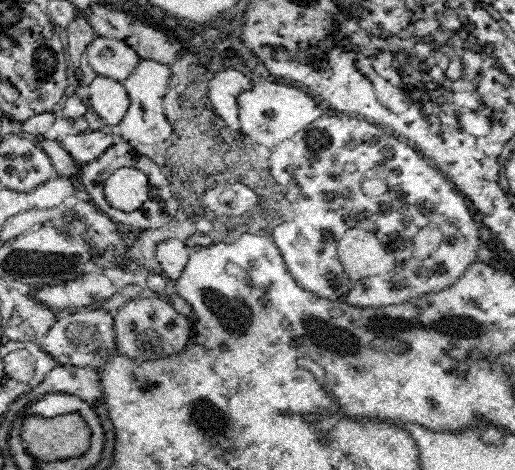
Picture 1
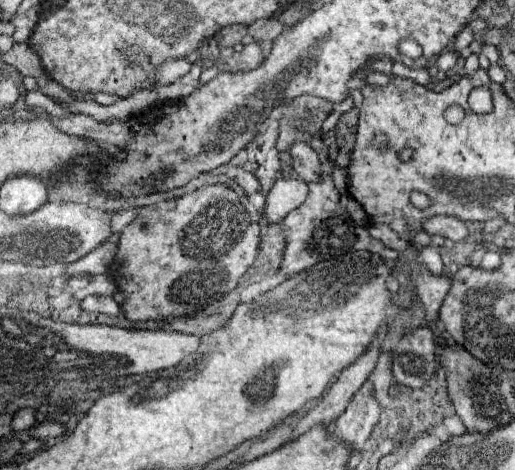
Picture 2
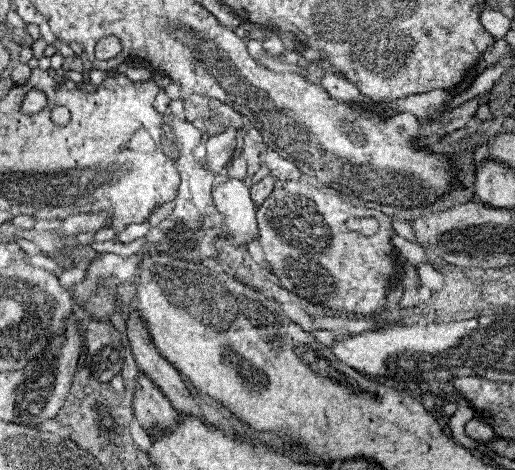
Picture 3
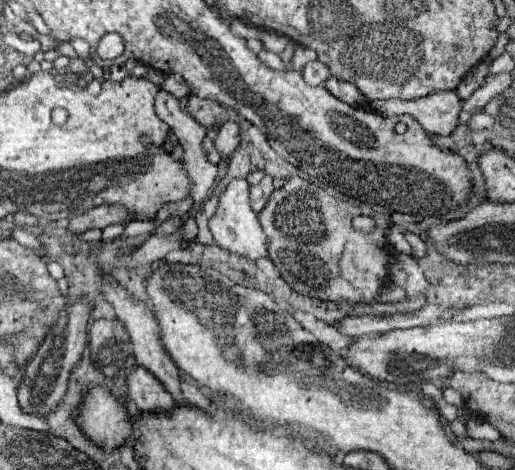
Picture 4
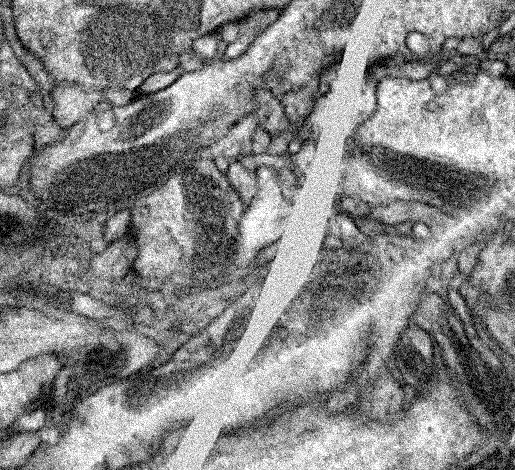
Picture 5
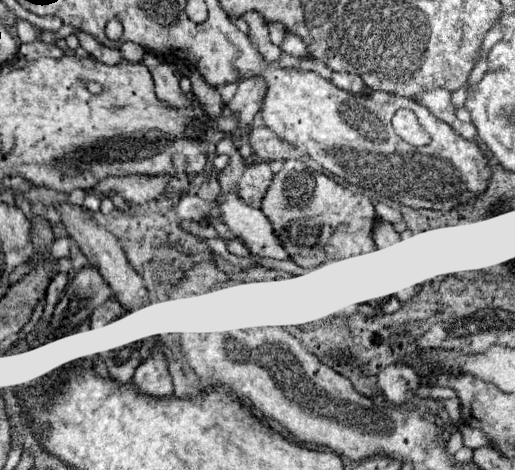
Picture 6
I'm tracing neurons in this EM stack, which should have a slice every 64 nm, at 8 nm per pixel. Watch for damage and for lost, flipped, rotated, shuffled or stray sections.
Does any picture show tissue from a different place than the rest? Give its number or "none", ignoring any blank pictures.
1

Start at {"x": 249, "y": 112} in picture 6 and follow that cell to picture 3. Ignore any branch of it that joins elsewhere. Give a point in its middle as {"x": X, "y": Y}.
{"x": 220, "y": 149}

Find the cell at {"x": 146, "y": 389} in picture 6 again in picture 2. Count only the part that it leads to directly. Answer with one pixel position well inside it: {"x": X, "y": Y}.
{"x": 354, "y": 426}

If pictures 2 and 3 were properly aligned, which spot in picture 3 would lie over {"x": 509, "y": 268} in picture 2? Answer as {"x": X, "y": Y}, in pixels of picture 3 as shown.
{"x": 5, "y": 268}

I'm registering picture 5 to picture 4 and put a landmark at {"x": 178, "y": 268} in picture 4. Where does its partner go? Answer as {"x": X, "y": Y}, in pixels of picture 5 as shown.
{"x": 362, "y": 271}

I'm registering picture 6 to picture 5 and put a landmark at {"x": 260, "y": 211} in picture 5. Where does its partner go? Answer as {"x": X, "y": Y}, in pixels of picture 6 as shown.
{"x": 242, "y": 208}

